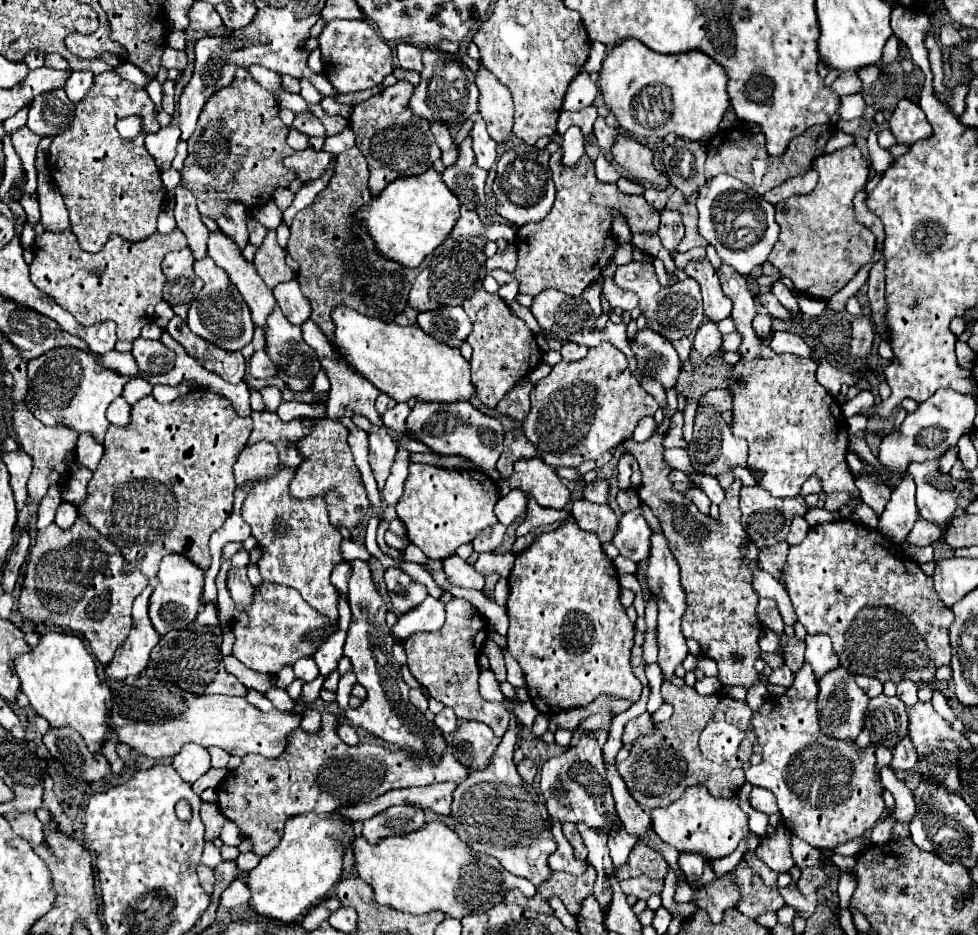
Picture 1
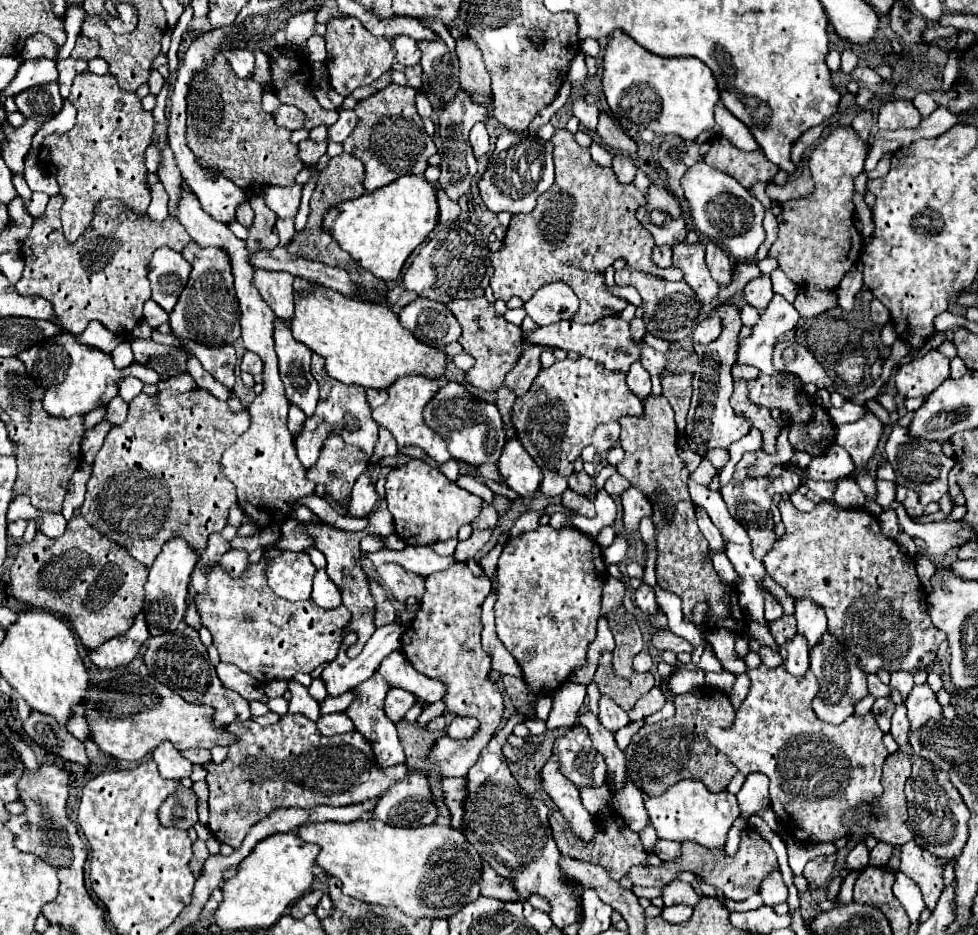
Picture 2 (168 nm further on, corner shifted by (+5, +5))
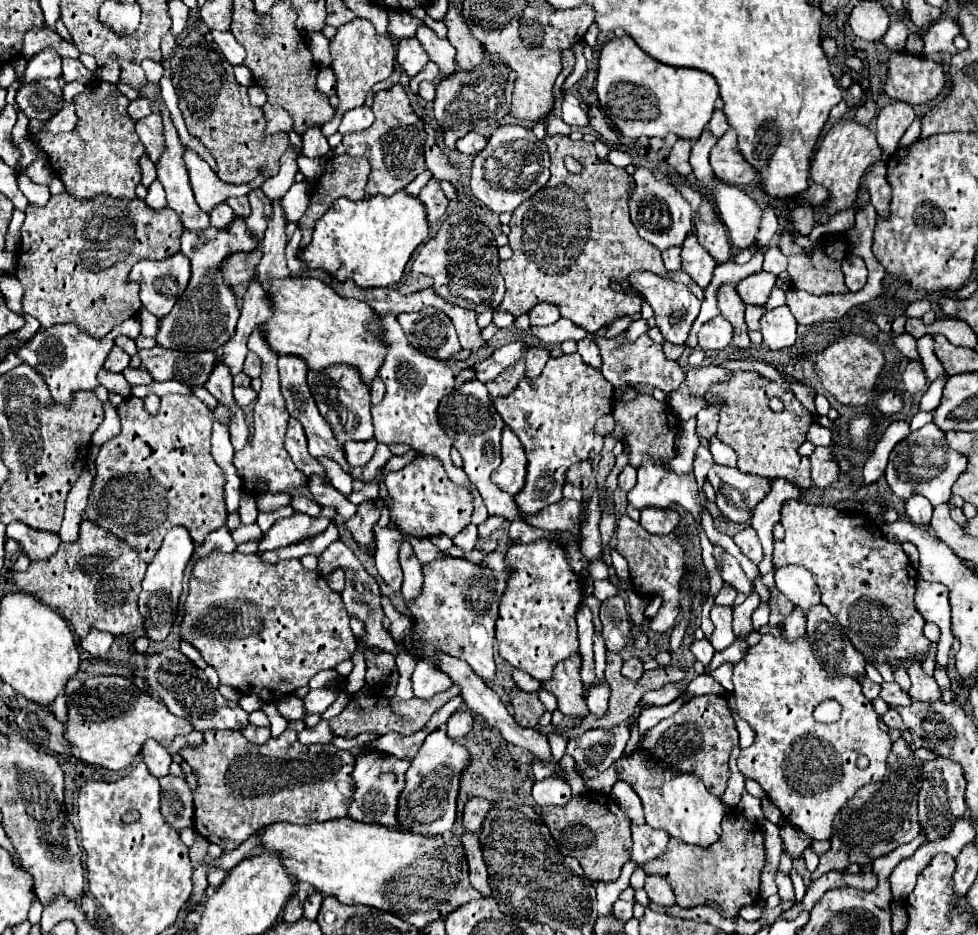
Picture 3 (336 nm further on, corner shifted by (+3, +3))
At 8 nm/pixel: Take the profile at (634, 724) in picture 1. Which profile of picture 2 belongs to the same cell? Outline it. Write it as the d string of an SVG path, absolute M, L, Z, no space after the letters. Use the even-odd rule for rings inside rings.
M602 695L600 701L598 701L598 719L612 733L616 733L618 729L622 729L622 727L628 725L626 711L622 711L608 695Z

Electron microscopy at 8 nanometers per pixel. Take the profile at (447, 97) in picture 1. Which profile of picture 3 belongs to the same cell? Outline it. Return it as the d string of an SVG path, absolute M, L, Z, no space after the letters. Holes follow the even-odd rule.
M420 27L416 31L416 37L422 43L424 51L428 53L430 61L436 63L438 69L440 69L440 75L438 75L436 83L440 83L442 79L454 75L454 71L456 71L456 61L454 61L456 51L454 51L454 47L446 39L438 39L434 35L434 31L428 29L428 27Z

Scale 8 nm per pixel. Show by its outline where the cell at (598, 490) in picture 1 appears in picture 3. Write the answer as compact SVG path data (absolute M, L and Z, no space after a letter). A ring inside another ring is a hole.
M589 460L582 461L578 465L572 465L566 473L566 479L568 483L580 487L580 489L586 489L590 485L590 479L592 479L592 466Z

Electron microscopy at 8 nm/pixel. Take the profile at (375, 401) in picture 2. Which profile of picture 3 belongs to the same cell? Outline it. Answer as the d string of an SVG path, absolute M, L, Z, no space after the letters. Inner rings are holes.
M376 377L376 379L372 381L372 385L370 385L370 395L372 395L372 405L378 405L378 403L382 401L382 397L384 397L384 383L382 383L380 377Z

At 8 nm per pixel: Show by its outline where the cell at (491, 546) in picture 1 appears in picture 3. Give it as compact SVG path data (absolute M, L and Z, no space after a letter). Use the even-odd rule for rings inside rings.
M382 315L376 323L378 327L384 327L384 335L386 335L386 343L390 347L390 353L384 359L384 365L380 367L380 379L386 385L386 395L382 399L380 405L372 407L372 419L374 419L374 433L380 433L380 441L384 441L386 445L390 443L406 443L410 447L414 447L417 453L434 455L446 469L448 477L452 483L458 483L460 487L466 487L472 497L474 497L474 515L472 515L472 523L480 525L488 519L488 511L486 505L482 501L482 497L478 495L476 487L470 483L468 475L454 467L454 463L450 461L450 449L452 449L452 441L450 437L442 431L442 427L438 425L438 403L442 399L442 395L448 395L454 389L454 373L452 369L446 365L446 361L434 359L422 351L416 351L416 347L412 347L402 331L402 327L398 325L394 315Z

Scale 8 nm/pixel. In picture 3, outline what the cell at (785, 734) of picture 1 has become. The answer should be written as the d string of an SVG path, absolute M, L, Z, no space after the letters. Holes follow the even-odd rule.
M772 633L762 635L760 643L754 645L754 647L750 647L748 653L746 653L746 657L734 665L734 677L732 677L732 681L734 681L734 695L736 695L738 715L740 715L740 717L754 729L754 733L756 733L754 743L752 743L748 749L744 749L744 751L740 753L740 757L738 757L738 769L740 769L748 779L758 781L758 783L762 785L762 789L766 791L766 795L770 797L770 801L782 811L782 815L784 815L792 825L796 825L798 829L802 829L810 839L816 839L816 841L830 839L830 837L832 837L832 821L834 821L834 817L838 815L838 811L844 807L844 803L846 803L848 799L852 799L854 793L856 793L860 787L864 787L866 783L876 783L876 781L880 781L880 779L886 775L886 759L888 759L890 747L892 747L892 741L890 741L888 733L884 733L884 731L880 729L880 725L878 725L878 715L876 715L872 703L864 697L860 683L858 683L856 679L852 679L852 677L828 677L826 671L824 671L824 669L820 667L820 663L816 661L816 657L812 655L810 643L808 643L806 639L798 639L798 641L794 641L794 643L788 643L784 637L780 637L780 635L774 637ZM824 699L835 699L842 705L842 714L836 723L824 725L824 723L816 723L816 721L814 721L812 711L814 711L814 707L816 707L820 701L824 701ZM858 755L868 755L870 765L868 765L866 769L858 769L858 767L856 767Z

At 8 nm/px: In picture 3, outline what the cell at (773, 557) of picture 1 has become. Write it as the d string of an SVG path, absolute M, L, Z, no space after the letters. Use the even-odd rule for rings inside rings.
M746 527L742 531L738 531L734 535L734 543L740 547L740 551L752 561L752 563L760 563L764 559L764 553L762 553L762 545L760 545L760 539L756 535L756 531L752 527Z

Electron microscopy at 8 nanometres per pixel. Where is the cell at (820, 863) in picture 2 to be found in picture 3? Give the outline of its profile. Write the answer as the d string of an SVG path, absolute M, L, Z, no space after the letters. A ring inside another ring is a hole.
M900 737L892 743L892 751L888 757L886 779L864 785L856 791L856 795L842 807L842 811L834 819L832 847L820 857L820 865L812 871L812 881L828 871L844 871L850 863L870 863L872 859L894 851L896 847L910 843L920 835L920 823L916 817L916 795L922 787L922 761L908 749L906 741Z

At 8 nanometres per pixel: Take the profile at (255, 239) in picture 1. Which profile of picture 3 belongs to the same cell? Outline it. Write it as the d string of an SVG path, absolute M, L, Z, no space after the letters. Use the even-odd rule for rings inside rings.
M246 197L228 199L226 203L228 203L228 205L234 209L234 213L236 213L238 217L242 217L242 219L246 219L246 217L250 215L250 205L248 205L248 199L246 199Z

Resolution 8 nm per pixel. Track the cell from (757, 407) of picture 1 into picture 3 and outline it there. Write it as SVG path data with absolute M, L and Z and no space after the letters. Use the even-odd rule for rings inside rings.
M702 199L700 215L696 219L696 235L700 245L718 261L726 263L730 261L730 243L726 237L726 227L716 217L716 211L708 199Z

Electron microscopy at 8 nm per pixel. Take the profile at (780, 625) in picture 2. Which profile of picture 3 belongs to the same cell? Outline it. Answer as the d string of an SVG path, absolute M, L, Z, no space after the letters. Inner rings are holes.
M772 587L772 589L774 589L774 591L772 591L772 597L770 597L771 613L768 624L771 627L780 627L780 629L782 629L784 619L792 615L794 605L792 605L776 587Z

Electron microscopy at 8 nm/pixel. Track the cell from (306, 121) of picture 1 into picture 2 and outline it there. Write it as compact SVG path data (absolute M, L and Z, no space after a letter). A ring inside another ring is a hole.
M280 105L278 109L272 111L272 117L274 117L276 125L286 127L286 129L290 129L290 131L302 129L302 123L304 123L304 115L300 113L300 109L290 107L290 105Z

